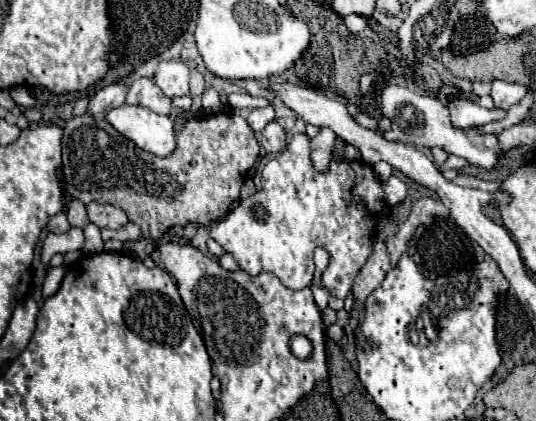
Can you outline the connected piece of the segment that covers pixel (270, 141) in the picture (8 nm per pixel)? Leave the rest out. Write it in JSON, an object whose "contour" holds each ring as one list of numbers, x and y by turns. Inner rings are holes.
{"contour":[[276,121,268,123,264,127,262,135,260,135,260,145,266,149,266,153,272,153,272,155,280,153,286,147,286,133,284,133,284,129]]}

